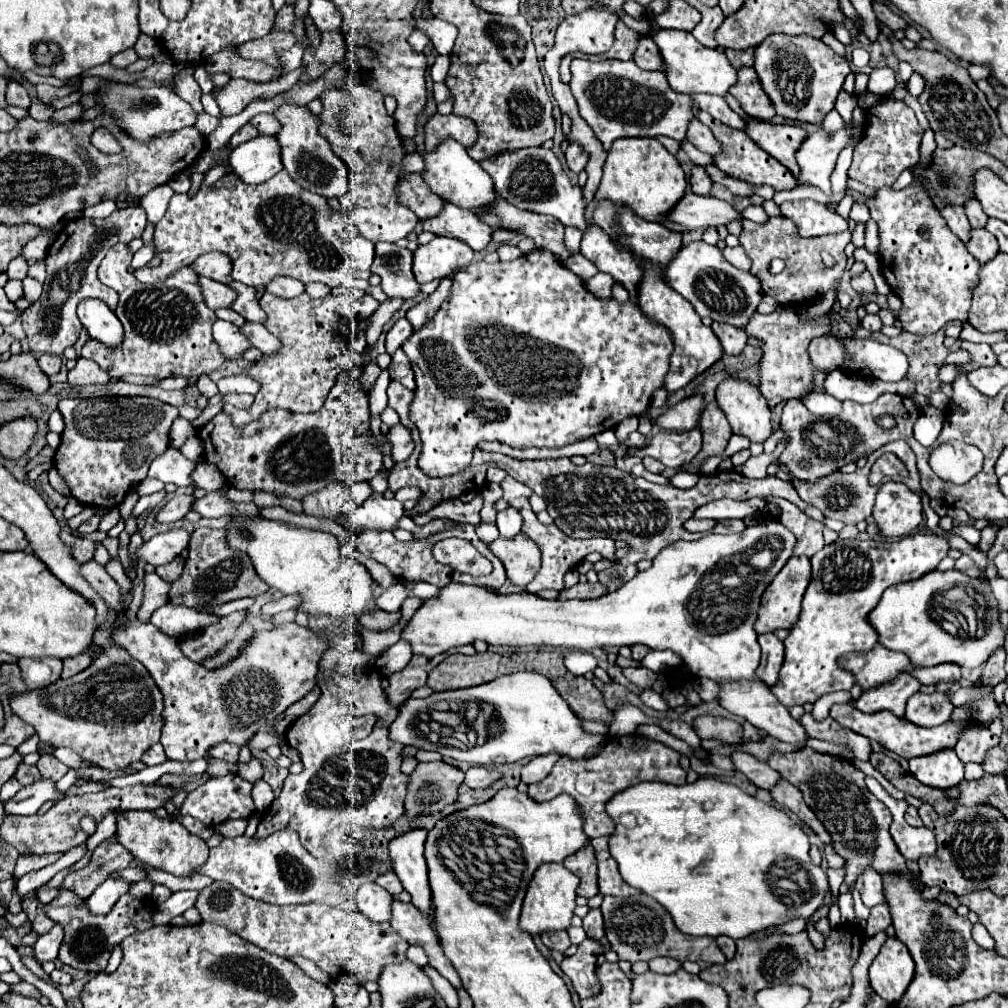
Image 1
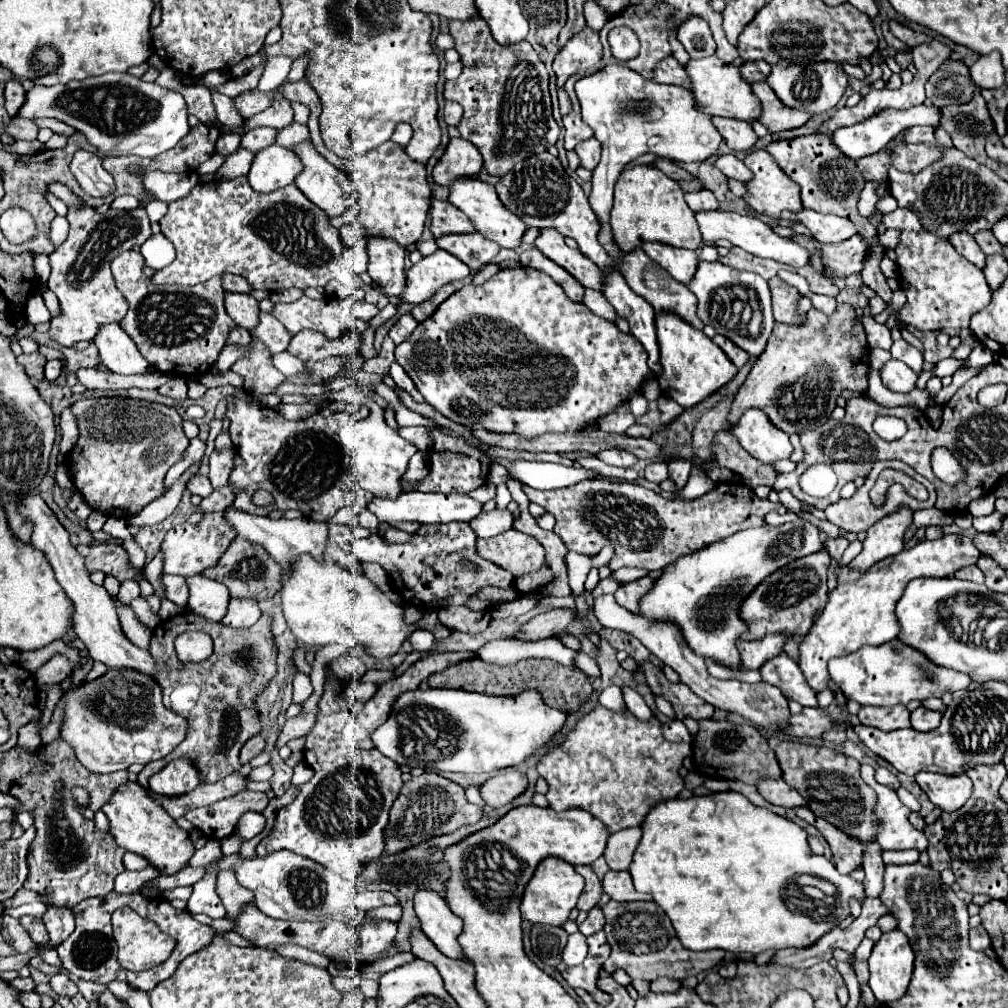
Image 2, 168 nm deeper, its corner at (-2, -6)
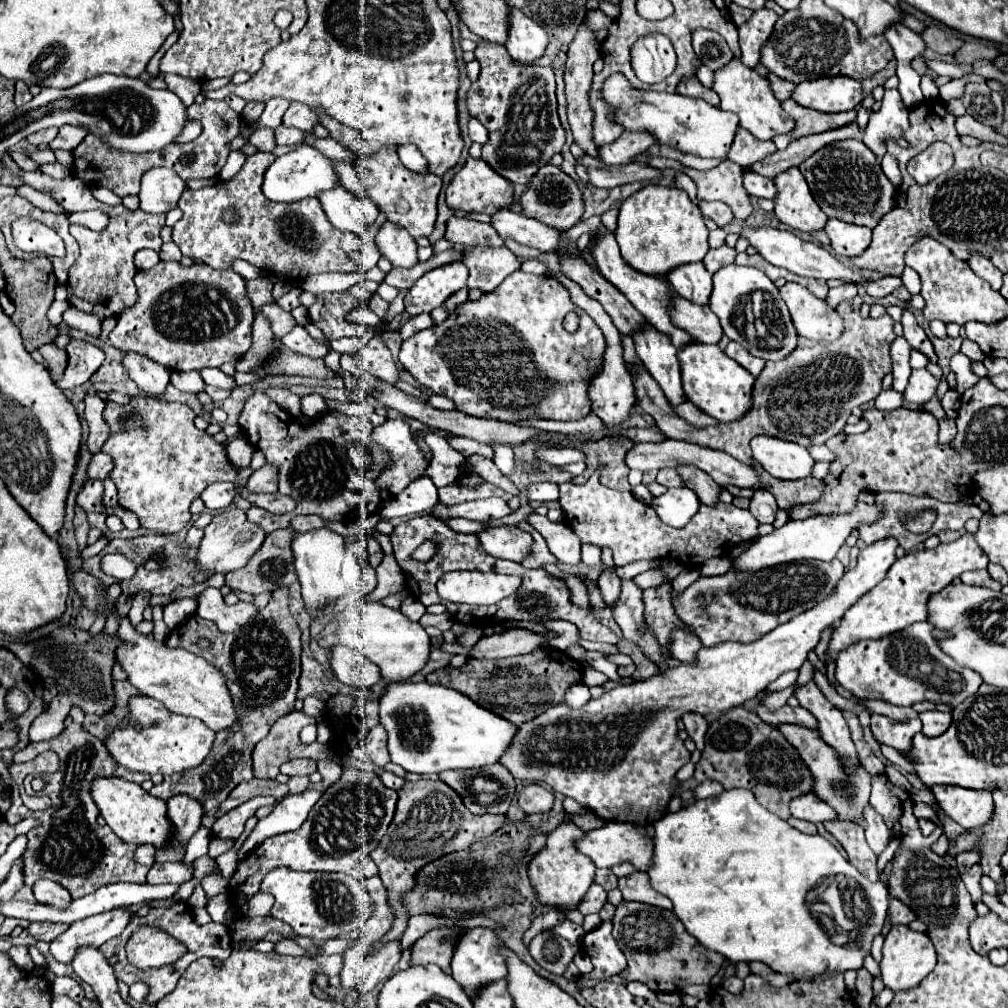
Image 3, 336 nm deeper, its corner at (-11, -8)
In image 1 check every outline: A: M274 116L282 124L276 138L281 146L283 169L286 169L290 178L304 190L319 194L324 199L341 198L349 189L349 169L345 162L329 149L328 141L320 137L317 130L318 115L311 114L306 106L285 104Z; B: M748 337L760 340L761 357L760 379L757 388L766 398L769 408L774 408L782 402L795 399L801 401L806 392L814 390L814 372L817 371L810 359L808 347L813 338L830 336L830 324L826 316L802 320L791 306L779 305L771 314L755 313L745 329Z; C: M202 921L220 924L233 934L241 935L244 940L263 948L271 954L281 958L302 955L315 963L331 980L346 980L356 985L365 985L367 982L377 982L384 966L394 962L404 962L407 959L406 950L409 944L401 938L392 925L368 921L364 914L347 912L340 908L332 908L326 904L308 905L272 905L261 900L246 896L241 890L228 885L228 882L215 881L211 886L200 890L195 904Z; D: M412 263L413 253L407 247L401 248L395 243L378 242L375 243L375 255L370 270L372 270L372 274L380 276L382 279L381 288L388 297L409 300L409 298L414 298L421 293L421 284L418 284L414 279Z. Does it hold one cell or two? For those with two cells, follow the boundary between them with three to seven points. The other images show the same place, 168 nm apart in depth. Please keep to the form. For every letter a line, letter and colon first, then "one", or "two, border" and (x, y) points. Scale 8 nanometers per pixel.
A: one
B: one
C: one
D: one

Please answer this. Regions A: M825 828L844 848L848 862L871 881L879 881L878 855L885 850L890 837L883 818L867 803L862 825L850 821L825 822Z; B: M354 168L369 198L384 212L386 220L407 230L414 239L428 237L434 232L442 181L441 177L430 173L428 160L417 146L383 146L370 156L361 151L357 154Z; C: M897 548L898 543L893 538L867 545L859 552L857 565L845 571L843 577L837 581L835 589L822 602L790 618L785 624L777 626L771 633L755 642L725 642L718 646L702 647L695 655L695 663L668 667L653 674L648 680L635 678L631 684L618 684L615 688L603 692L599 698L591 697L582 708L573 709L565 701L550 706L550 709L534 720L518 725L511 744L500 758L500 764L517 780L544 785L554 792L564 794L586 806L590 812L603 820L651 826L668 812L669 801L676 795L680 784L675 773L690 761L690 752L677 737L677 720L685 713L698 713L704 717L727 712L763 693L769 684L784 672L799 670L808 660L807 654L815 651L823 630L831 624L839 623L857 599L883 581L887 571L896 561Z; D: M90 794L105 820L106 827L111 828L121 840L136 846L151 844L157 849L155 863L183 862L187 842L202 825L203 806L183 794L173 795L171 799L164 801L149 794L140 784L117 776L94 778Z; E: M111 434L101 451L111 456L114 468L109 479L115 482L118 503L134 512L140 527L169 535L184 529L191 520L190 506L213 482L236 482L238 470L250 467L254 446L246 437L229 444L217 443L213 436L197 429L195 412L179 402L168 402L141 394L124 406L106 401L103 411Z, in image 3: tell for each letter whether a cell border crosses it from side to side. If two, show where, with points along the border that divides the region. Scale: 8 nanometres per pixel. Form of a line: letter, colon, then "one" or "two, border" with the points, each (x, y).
A: two, border (862, 824), (867, 845), (877, 855)
B: two, border (398, 147), (396, 153), (407, 167), (418, 173), (429, 173)
C: one
D: two, border (166, 801), (166, 818), (170, 824), (170, 836), (168, 842), (157, 849)
E: two, border (226, 445), (227, 459), (238, 469)

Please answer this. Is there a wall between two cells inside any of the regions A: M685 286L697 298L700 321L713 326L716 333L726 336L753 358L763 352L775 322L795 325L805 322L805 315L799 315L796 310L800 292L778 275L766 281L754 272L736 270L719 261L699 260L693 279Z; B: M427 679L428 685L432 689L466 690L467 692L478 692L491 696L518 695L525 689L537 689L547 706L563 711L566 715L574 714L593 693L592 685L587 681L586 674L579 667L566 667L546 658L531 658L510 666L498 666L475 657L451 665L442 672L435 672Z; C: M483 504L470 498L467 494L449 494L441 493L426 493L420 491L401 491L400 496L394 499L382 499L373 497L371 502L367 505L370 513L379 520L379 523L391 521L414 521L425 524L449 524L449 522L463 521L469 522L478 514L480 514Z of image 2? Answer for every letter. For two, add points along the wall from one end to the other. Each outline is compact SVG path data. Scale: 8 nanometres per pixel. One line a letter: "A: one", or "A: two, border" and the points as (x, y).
A: two, border (767, 281), (770, 290), (770, 306), (775, 321)
B: one
C: one

